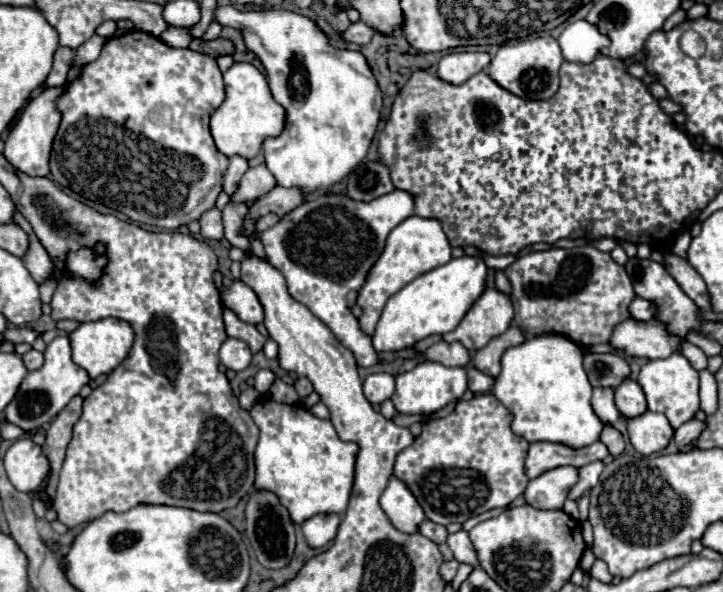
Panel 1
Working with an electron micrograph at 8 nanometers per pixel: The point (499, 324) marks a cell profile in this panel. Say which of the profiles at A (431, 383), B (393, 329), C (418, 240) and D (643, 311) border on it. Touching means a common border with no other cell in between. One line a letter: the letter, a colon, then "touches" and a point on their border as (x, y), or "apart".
A: apart
B: touches (465, 313)
C: apart
D: apart

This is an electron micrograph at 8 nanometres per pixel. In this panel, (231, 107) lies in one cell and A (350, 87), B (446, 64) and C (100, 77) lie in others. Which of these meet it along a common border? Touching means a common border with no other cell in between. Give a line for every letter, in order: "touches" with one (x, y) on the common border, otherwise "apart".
A: touches (279, 105)
B: apart
C: touches (210, 117)

